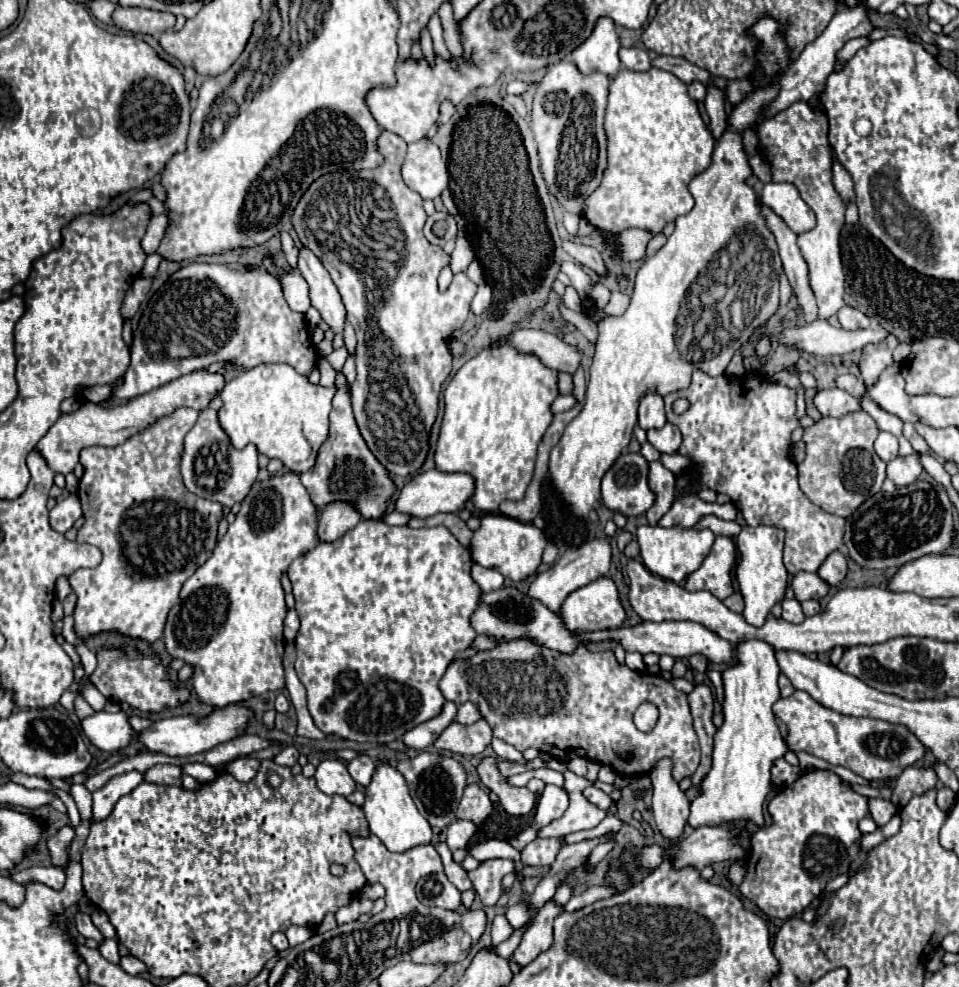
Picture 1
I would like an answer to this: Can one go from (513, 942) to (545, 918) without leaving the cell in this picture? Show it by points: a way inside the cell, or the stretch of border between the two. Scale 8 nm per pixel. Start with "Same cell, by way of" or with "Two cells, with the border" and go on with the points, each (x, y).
Two cells, with the border (512, 958), (523, 939), (523, 934), (534, 922), (534, 916)

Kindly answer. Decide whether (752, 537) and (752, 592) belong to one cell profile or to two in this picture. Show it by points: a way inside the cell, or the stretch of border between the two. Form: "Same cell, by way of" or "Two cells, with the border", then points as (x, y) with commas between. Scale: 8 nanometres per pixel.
Same cell, by way of (749, 565)

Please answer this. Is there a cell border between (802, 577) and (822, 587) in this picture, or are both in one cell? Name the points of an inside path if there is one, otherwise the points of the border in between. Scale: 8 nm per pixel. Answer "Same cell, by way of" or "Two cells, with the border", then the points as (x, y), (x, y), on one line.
Same cell, by way of (812, 580)

